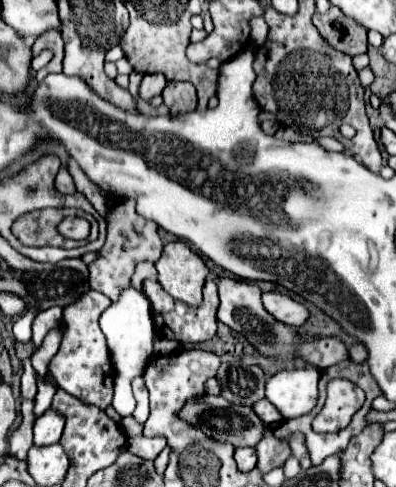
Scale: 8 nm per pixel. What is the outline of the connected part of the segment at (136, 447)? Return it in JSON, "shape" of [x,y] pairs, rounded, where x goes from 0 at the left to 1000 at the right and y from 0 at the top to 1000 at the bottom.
{"shape":[[[346,893],[331,897],[321,910],[321,926],[366,943],[366,947],[386,947],[412,922],[417,922],[417,901],[412,897],[366,897],[366,893]]]}

